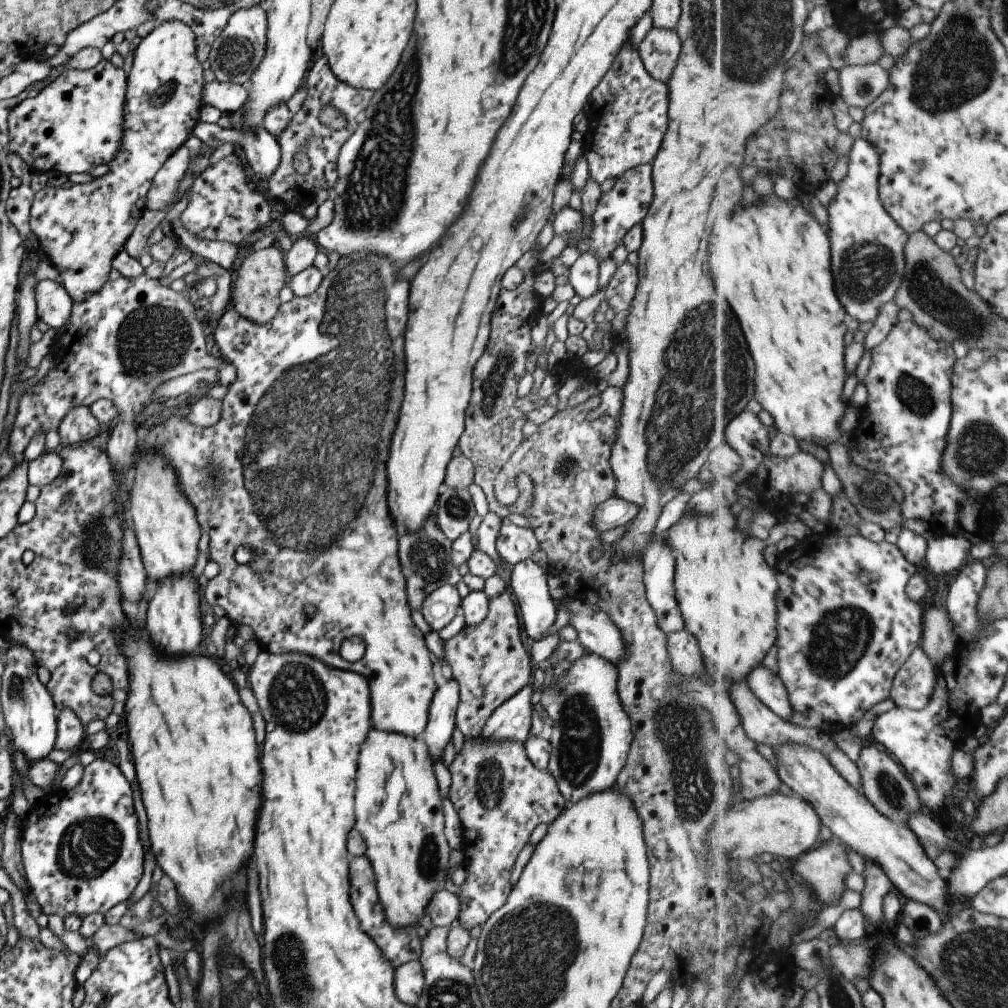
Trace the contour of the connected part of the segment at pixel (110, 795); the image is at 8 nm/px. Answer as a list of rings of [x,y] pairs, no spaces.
[[[107,758],[95,759],[84,766],[82,780],[75,788],[63,790],[57,787],[44,793],[22,820],[20,854],[26,868],[26,882],[42,913],[56,914],[63,919],[70,915],[83,919],[92,913],[106,914],[112,906],[129,900],[144,873],[145,853],[138,835],[131,784],[118,765]]]

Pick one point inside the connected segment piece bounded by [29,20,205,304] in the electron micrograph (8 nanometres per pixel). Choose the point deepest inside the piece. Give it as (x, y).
(80, 229)

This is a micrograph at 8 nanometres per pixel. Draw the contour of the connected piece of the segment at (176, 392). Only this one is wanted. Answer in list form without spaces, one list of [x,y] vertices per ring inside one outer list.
[[[206,369],[196,370],[196,372],[190,372],[189,374],[184,374],[176,378],[170,378],[168,382],[164,382],[160,386],[159,390],[154,392],[154,398],[152,400],[162,400],[175,398],[178,401],[186,397],[196,386],[196,384],[202,380],[208,383],[218,382],[218,374],[216,374],[216,369]]]

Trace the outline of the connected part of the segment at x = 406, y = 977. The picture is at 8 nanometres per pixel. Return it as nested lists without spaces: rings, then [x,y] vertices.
[[[419,960],[407,962],[404,966],[395,969],[394,988],[396,988],[396,996],[404,1004],[414,1006],[418,1002],[422,990],[425,990],[425,970],[422,970]]]

